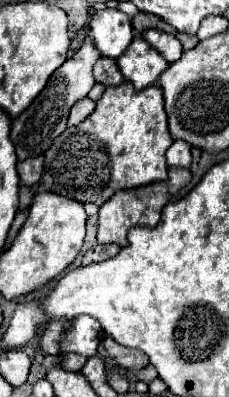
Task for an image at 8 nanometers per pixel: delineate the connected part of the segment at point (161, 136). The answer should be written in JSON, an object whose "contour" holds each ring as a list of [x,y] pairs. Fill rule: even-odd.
{"contour":[[[130,82],[108,86],[86,122],[66,128],[56,142],[52,142],[44,154],[46,170],[42,184],[50,192],[100,206],[114,190],[166,180],[168,164],[164,152],[172,142],[162,90],[158,86],[148,86],[140,92],[134,90]]]}

